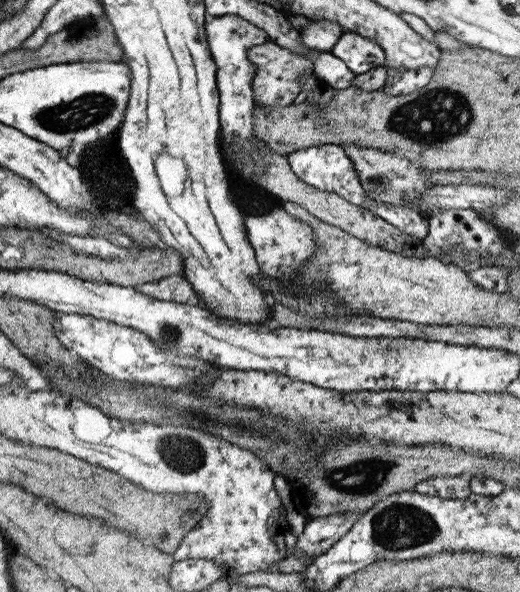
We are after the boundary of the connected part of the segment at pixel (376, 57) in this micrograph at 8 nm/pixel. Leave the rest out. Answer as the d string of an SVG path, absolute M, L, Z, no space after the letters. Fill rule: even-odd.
M354 32L342 33L331 53L346 63L357 75L385 63L384 49L377 43Z

